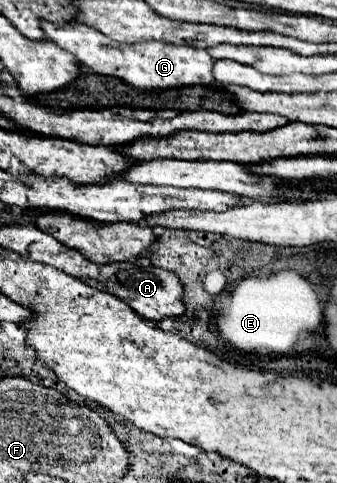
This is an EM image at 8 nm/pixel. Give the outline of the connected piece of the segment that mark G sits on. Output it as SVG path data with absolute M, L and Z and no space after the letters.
M40 20L40 28L48 36L48 40L56 42L60 48L74 54L80 60L80 64L88 66L96 74L116 76L140 90L162 90L162 88L210 84L214 80L212 58L202 48L194 48L188 44L168 44L158 40L146 40L140 44L112 44L108 36L80 22L68 22L58 26L48 20Z

